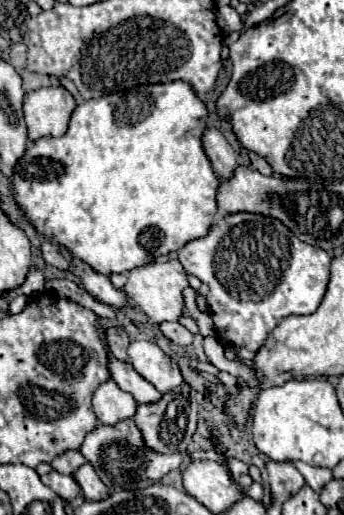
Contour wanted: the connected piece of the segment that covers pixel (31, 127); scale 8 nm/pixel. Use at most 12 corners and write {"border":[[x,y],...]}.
{"border":[[65,87],[23,103],[29,141],[65,135],[75,99]]}

